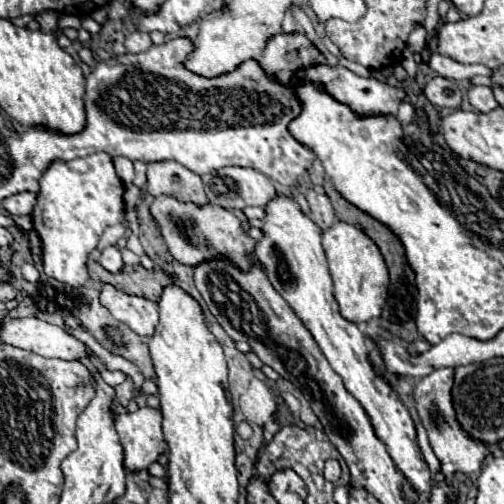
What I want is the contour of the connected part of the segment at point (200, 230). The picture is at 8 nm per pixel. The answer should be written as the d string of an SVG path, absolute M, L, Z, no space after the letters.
M160 195L150 205L152 219L160 225L162 241L168 253L186 267L196 267L198 263L206 263L206 259L230 259L238 269L250 271L250 263L260 265L254 257L256 239L248 237L244 231L244 223L228 209L206 203L198 207L196 203L180 203L174 197Z

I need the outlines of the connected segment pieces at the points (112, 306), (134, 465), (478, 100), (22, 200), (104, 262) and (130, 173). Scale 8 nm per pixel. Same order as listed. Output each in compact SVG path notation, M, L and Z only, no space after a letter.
M102 285L100 301L120 323L128 325L138 335L150 337L154 333L158 325L158 305L154 301L128 295L112 285Z
M142 407L136 413L116 413L116 411L112 411L112 415L114 415L116 431L120 435L120 443L124 447L124 467L128 471L136 473L136 471L148 469L158 459L158 455L168 449L168 445L162 437L162 415L160 415L160 411L150 409L150 407Z
M472 87L468 91L468 99L470 99L470 105L480 113L490 113L498 107L498 101L494 99L494 93L490 87Z
M24 191L24 193L16 193L16 195L6 197L2 201L2 207L10 215L30 215L34 209L34 203L36 203L36 195L30 191Z
M106 247L106 249L102 251L100 265L102 265L106 271L110 271L110 273L118 273L118 271L124 267L120 251L118 251L116 247Z
M114 159L114 167L116 167L116 175L124 181L124 183L132 183L134 179L134 167L130 159Z

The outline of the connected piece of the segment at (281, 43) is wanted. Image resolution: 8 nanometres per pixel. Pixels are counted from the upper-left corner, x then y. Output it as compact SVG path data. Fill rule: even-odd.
M280 33L272 37L258 61L266 73L274 75L284 85L292 85L292 71L308 65L326 63L322 53L306 39L304 33Z

